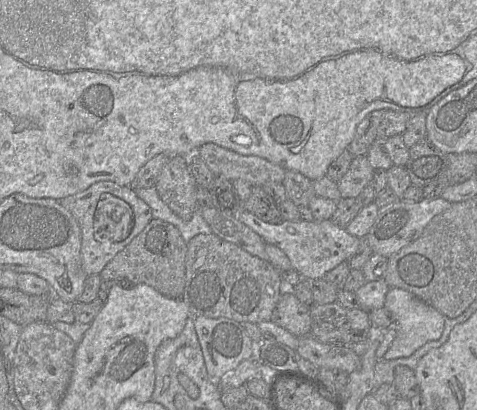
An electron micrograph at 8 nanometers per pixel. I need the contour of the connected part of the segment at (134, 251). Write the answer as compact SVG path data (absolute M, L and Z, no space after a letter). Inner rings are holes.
M152 218L146 227L100 272L102 280L129 280L134 285L146 284L162 295L182 298L186 277L186 253L188 242L185 242L180 231L172 224Z

